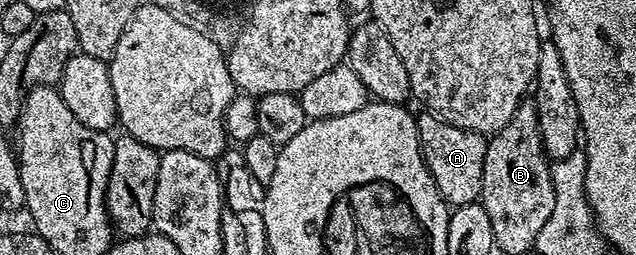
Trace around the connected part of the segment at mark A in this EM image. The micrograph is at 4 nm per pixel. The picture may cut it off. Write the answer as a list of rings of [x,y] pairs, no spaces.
[[[424,112],[424,115],[421,113],[416,119],[416,127],[420,133],[420,151],[424,153],[424,162],[445,203],[458,207],[477,201],[482,188],[484,157],[488,147],[485,135],[452,126],[431,112]]]

